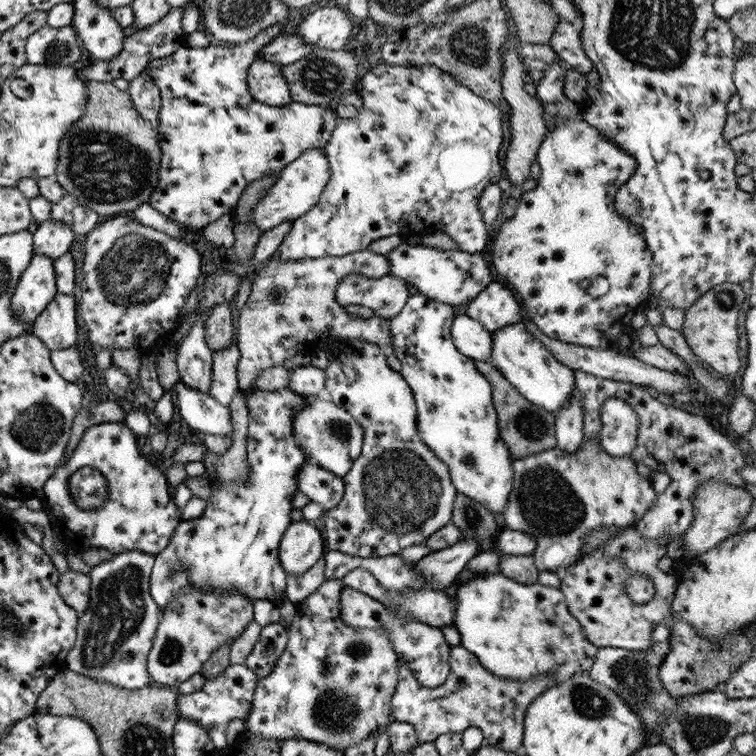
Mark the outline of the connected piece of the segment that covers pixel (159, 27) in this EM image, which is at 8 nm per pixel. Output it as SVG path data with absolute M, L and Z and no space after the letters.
M175 7L170 9L160 21L142 29L138 29L128 36L124 42L124 49L120 50L120 54L116 54L116 58L112 60L98 60L95 64L78 67L80 77L84 82L88 81L106 81L113 82L116 78L124 78L131 81L138 74L142 73L148 66L148 62L156 60L156 58L164 58L170 54L174 54L176 50L187 47L189 34L182 29L182 18L184 7Z

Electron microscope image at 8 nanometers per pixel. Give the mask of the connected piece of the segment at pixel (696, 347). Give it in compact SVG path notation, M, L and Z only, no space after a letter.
M723 283L706 291L685 312L682 323L682 334L692 352L705 365L709 365L713 373L731 379L742 366L738 355L738 315L746 295L738 284Z

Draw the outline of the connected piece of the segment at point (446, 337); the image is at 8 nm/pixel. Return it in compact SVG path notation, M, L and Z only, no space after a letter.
M422 293L410 295L402 311L389 320L392 339L390 346L384 347L384 350L386 353L393 353L402 362L402 368L398 372L413 391L416 401L416 429L420 439L436 453L436 457L448 465L448 475L457 492L466 494L476 502L482 502L494 514L504 514L508 495L513 487L512 460L507 446L500 438L491 385L476 369L475 360L460 353L450 336L455 318L454 309L449 305L432 301Z

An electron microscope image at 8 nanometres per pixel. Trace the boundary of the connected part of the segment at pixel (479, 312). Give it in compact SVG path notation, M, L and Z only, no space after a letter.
M493 281L468 304L466 315L494 333L503 327L526 322L520 303L509 287Z

